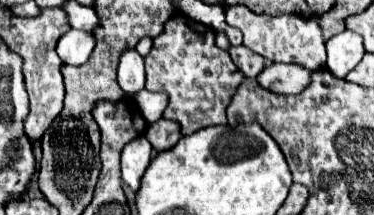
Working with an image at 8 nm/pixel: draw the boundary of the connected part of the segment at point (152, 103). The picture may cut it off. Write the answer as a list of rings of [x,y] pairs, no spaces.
[[[142,90],[136,94],[136,104],[148,122],[156,122],[162,118],[162,112],[166,108],[166,94]]]

